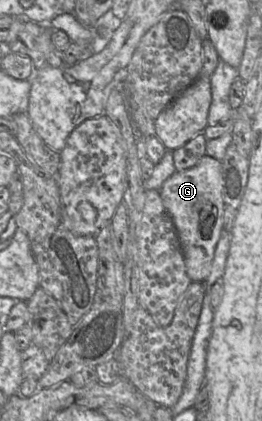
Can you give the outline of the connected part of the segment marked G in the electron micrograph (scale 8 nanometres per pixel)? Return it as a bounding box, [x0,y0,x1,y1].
[159,155,225,283]

